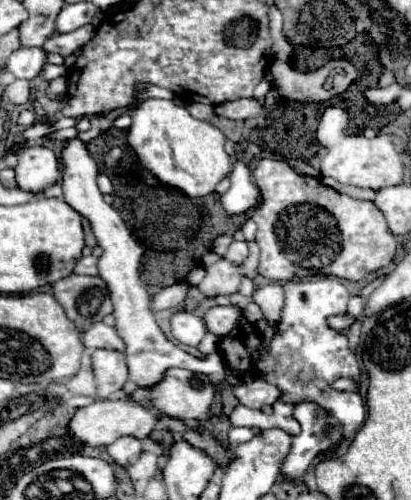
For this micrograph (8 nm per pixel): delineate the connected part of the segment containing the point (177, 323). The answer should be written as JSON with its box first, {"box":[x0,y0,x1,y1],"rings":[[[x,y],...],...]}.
{"box":[171,312,207,346],"rings":[[[177,312],[171,318],[171,332],[181,344],[197,346],[201,338],[207,334],[207,328],[203,318],[195,316],[193,312]]]}

